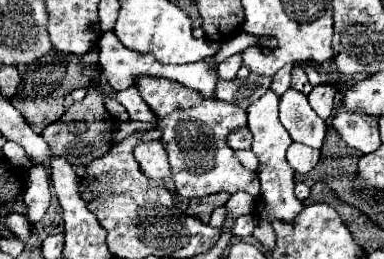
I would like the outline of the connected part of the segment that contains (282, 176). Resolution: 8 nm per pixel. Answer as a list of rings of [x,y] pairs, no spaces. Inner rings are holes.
[[[267,91],[259,101],[251,103],[247,109],[249,115],[249,131],[253,133],[253,153],[259,157],[259,181],[261,181],[261,195],[259,199],[263,201],[263,207],[259,209],[259,217],[263,217],[267,223],[273,221],[283,221],[283,223],[293,223],[295,217],[303,211],[303,203],[295,197],[293,187],[293,169],[289,167],[285,159],[287,147],[293,143],[287,129],[279,121],[279,97],[273,91]]]

